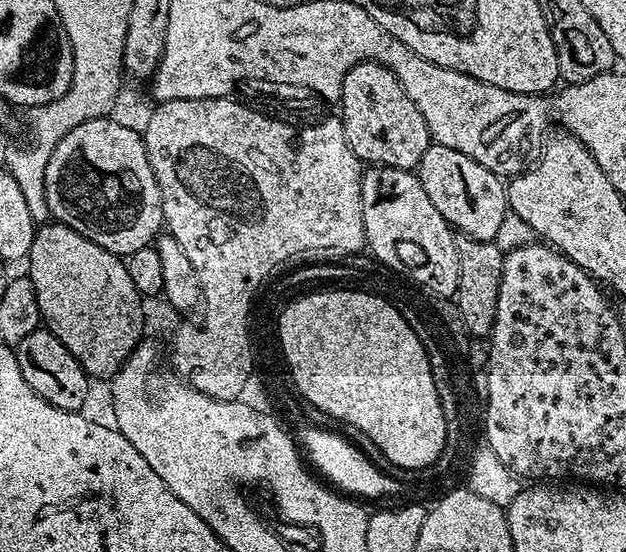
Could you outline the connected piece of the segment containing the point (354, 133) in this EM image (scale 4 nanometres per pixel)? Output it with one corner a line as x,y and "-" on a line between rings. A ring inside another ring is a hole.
357,63
343,77
341,82
341,102
339,104
341,127
347,137
347,145
356,153
357,158
365,165
380,165
382,167
398,167
404,171
413,171
420,159
426,153
431,140
427,121
423,121
423,113
415,109
415,101
407,97
403,85
383,66
382,63

